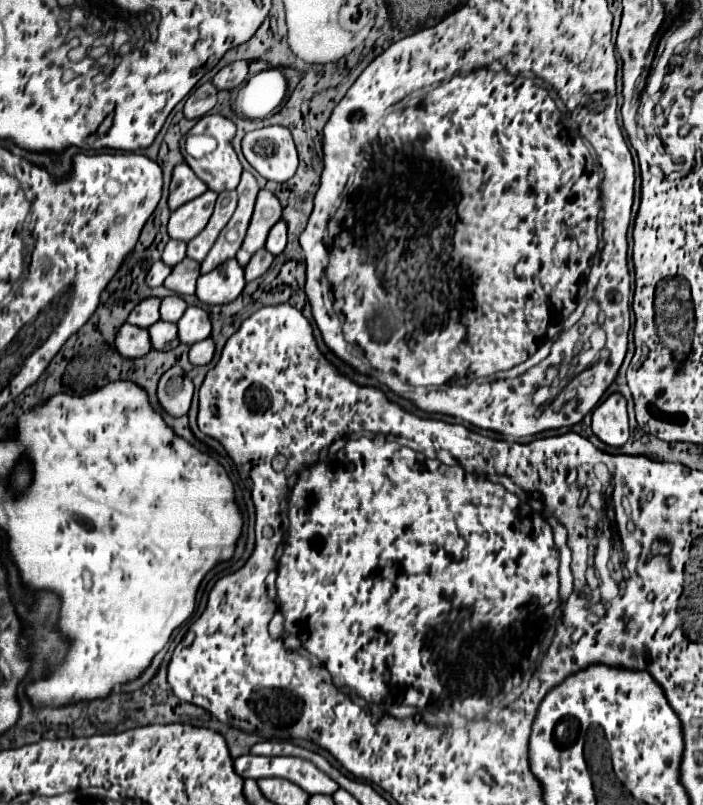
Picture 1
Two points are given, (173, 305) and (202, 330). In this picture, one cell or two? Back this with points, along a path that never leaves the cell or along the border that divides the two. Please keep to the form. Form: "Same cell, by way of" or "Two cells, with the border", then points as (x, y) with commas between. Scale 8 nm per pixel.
Two cells, with the border (176, 323), (178, 323), (178, 320), (180, 320), (180, 318), (182, 318), (184, 312), (186, 311), (186, 308), (189, 305)

